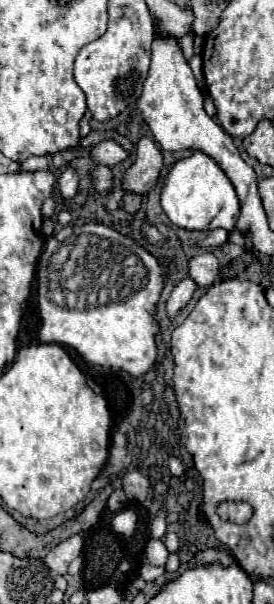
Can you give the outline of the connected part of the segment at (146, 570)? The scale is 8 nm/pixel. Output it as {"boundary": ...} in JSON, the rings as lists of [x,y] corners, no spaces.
{"boundary":[[[144,564],[140,568],[139,576],[148,582],[153,582],[155,579],[157,579],[157,577],[159,577],[159,575],[163,575],[163,573],[165,573],[165,569],[163,569],[163,567]]]}

